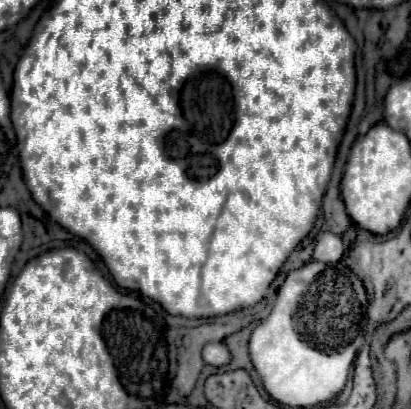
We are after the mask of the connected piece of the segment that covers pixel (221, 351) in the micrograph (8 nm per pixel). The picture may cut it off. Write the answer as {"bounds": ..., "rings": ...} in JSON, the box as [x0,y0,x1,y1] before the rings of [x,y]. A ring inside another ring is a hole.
{"bounds":[202,343,230,367],"rings":[[[208,343],[204,345],[204,351],[202,351],[202,357],[208,365],[214,365],[214,367],[222,367],[222,365],[228,365],[230,363],[230,351],[224,343]]]}

